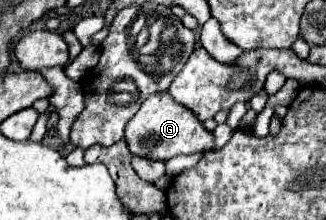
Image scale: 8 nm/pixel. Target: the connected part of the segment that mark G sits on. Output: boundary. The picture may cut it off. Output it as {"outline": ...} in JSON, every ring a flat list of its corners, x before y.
{"outline":[[168,91,154,93,142,103,138,113,128,121,124,139,132,155,158,161,168,161,176,155,192,155,196,151,208,151,214,145,212,131,206,131,202,121,198,121,198,117,188,111,188,107,174,101]]}

